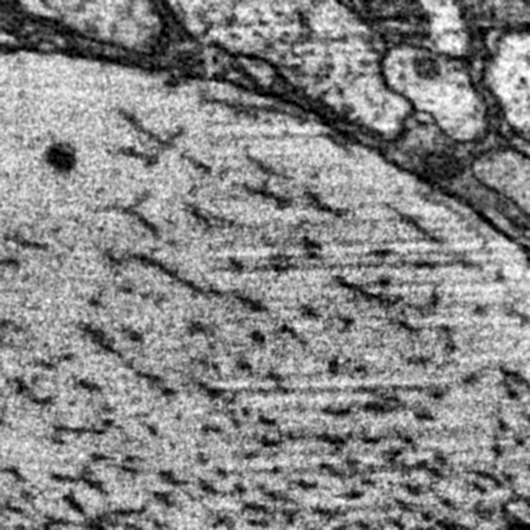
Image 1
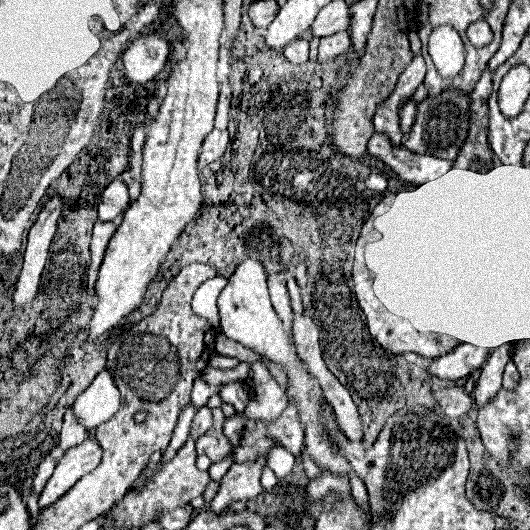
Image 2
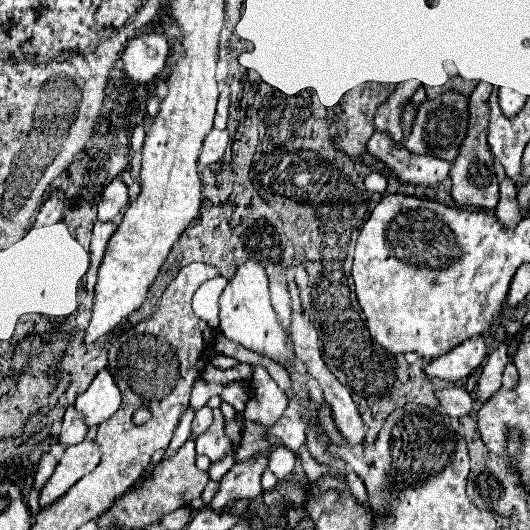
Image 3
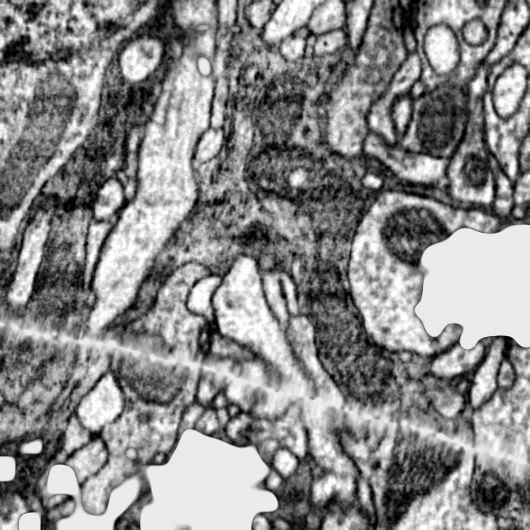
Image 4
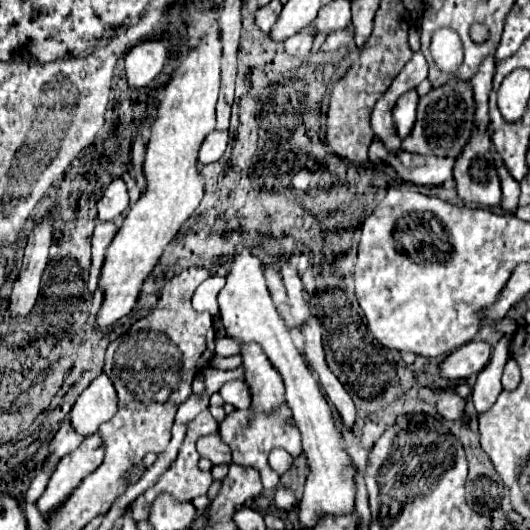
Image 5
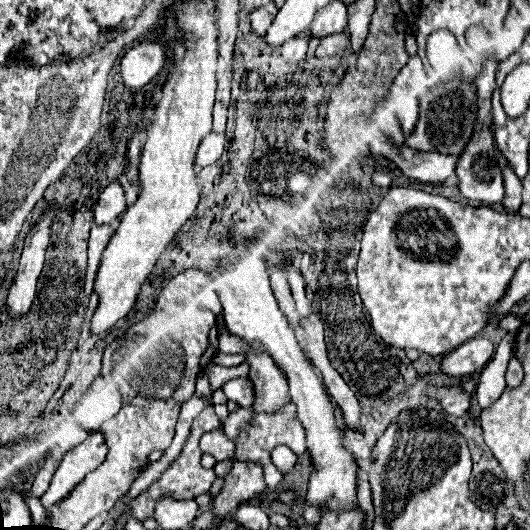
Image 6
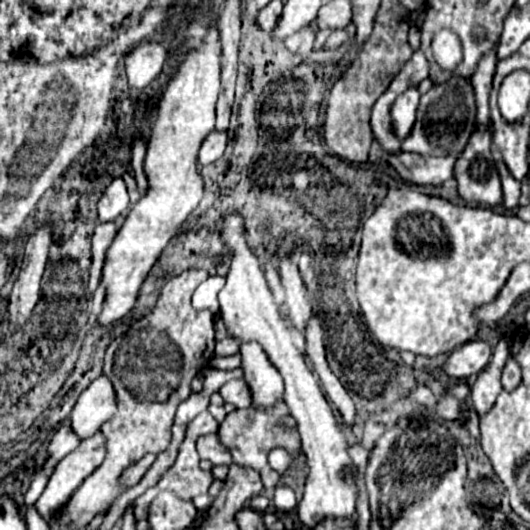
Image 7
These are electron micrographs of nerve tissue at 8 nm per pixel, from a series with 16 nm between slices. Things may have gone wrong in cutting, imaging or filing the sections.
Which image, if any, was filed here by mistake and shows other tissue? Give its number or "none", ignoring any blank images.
1

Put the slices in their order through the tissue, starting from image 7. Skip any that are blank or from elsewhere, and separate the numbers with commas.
7, 5, 6, 4, 2, 3

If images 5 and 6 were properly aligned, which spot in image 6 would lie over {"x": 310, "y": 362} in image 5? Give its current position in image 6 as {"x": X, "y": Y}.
{"x": 313, "y": 359}

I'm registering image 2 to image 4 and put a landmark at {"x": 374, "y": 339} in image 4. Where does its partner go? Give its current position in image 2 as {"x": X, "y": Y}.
{"x": 379, "y": 340}

